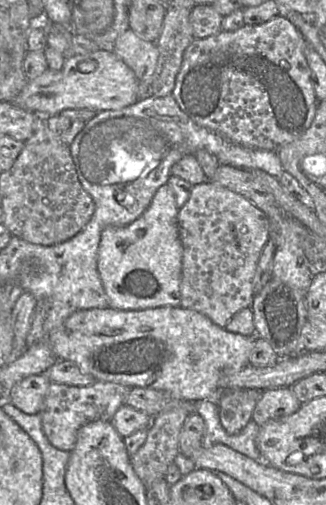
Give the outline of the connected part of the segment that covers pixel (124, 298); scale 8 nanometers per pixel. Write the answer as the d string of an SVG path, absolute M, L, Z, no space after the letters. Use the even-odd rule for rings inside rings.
M164 184L156 191L148 208L132 223L103 229L97 269L109 307L144 310L180 306L183 247L178 234L178 211L171 188Z

